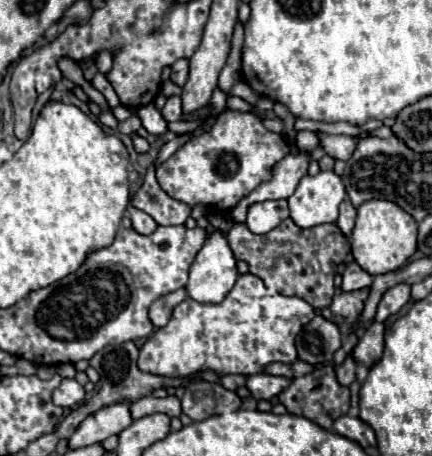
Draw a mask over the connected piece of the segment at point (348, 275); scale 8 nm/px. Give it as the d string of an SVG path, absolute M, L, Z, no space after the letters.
M353 261L353 263L347 265L347 269L345 269L345 273L343 273L343 283L341 283L341 287L343 287L343 291L355 291L355 289L369 287L371 281L373 281L373 277L371 277L367 271L363 271L363 269Z

